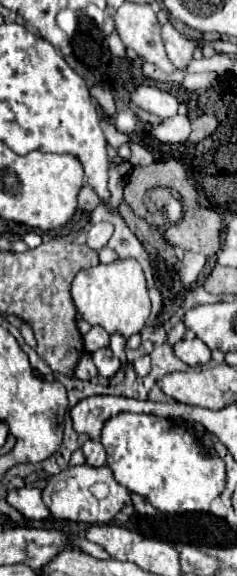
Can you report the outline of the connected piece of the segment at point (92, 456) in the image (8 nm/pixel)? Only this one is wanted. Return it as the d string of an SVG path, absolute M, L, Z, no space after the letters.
M86 439L82 445L82 453L86 457L86 463L92 467L102 467L106 463L106 449L102 447L100 441Z

